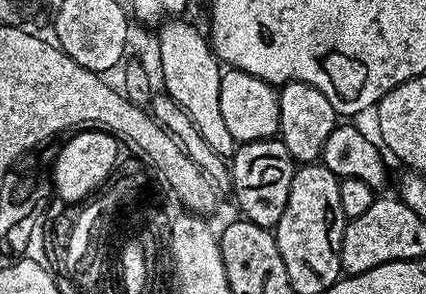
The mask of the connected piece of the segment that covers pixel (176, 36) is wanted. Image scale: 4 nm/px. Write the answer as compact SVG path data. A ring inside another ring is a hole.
M173 17L159 28L160 40L156 43L156 51L160 54L160 75L164 78L163 90L177 103L190 117L196 129L202 135L203 141L217 155L228 157L236 150L238 143L230 135L226 124L222 121L221 102L219 100L219 81L222 74L222 64L212 52L211 42L192 23L187 23L187 18Z

